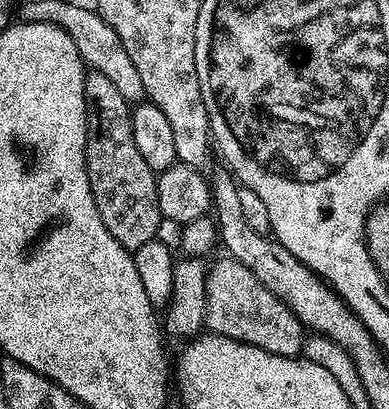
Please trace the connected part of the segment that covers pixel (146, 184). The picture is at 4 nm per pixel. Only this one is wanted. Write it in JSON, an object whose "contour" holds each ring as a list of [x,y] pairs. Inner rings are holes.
{"contour":[[[91,72],[85,82],[87,99],[87,173],[101,222],[128,250],[155,239],[160,222],[157,173],[141,158],[133,142],[132,105],[117,94],[117,86],[105,74]]]}

